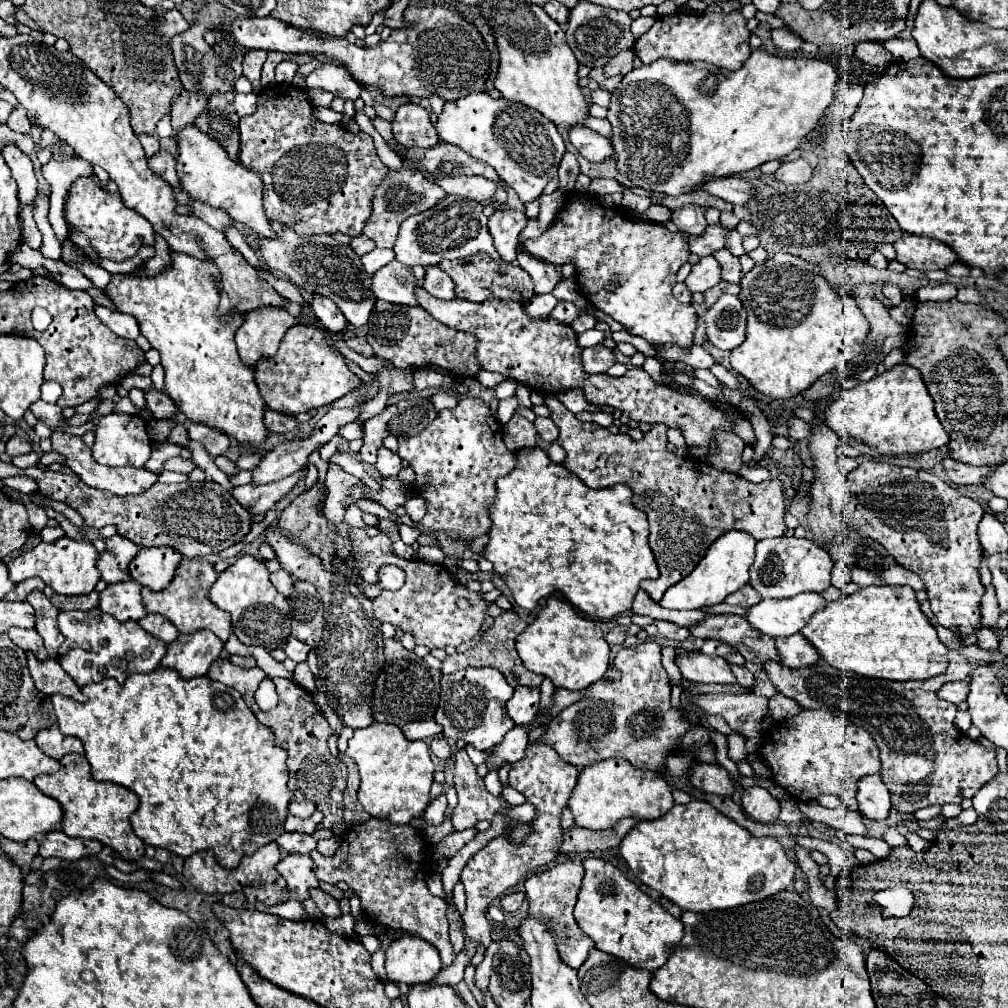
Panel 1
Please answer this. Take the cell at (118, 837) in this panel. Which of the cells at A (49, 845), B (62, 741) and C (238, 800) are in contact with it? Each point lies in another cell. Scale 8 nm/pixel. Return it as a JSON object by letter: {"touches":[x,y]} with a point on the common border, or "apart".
{"A":{"touches":[81,838]},"B":{"touches":[71,752]},"C":{"touches":[126,788]}}

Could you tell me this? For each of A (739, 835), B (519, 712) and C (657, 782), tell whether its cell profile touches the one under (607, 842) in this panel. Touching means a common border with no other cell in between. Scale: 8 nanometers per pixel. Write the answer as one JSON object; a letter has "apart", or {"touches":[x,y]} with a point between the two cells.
{"A":{"touches":[626,834]},"B":"apart","C":{"touches":[607,828]}}

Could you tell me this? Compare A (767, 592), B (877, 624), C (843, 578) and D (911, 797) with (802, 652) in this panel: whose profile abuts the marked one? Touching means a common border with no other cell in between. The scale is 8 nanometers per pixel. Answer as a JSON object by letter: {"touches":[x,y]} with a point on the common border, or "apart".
{"A":"apart","B":{"touches":[811,644]},"C":"apart","D":{"touches":[800,667]}}

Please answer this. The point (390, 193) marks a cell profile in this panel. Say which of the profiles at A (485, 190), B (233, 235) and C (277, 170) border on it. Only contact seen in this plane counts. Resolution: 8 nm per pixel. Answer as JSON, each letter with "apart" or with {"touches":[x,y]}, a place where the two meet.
{"A":{"touches":[434,182]},"B":"apart","C":{"touches":[371,201]}}

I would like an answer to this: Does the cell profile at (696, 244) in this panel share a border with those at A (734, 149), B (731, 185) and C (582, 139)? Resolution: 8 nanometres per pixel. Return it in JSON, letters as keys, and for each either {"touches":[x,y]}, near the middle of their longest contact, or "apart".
{"A":"apart","B":"apart","C":"apart"}

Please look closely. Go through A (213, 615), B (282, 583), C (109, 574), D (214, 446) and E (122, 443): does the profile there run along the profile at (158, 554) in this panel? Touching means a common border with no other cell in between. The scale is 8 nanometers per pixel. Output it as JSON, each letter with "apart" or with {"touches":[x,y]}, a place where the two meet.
{"A":{"touches":[168,583]},"B":"apart","C":{"touches":[130,563]},"D":"apart","E":"apart"}

